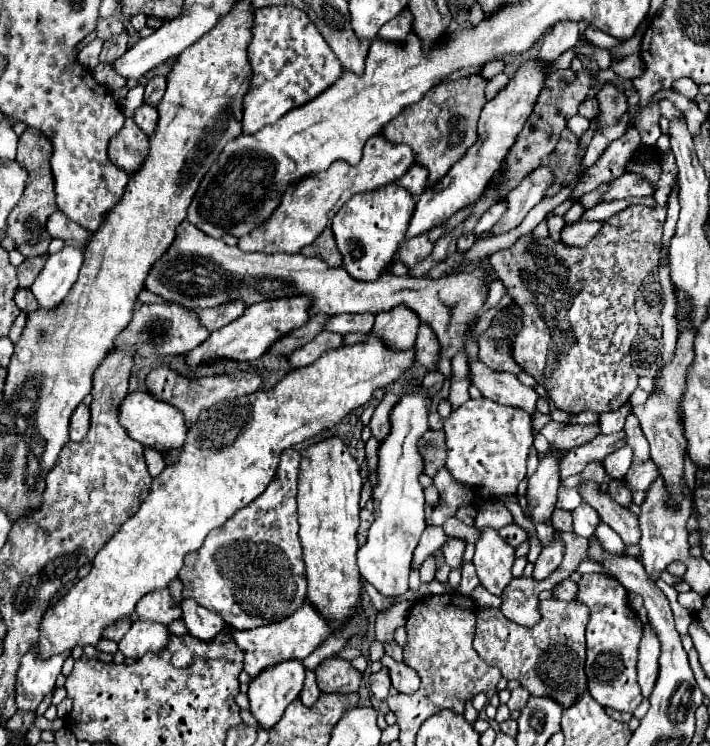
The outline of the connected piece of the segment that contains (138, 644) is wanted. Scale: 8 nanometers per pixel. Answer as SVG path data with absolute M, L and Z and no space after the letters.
M134 621L128 633L118 641L118 649L124 657L140 659L144 653L158 653L168 645L170 631L156 621Z

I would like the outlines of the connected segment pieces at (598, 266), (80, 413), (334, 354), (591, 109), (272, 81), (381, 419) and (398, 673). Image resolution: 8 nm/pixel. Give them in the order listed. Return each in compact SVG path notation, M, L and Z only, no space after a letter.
M672 151L662 153L660 165L662 173L653 195L658 207L650 209L645 205L633 205L616 213L604 222L600 233L586 247L566 247L552 239L532 239L532 233L528 233L512 247L490 255L490 263L494 265L498 279L504 281L508 293L514 301L518 301L518 305L522 305L524 311L520 331L512 343L514 359L528 375L536 379L536 383L546 389L548 399L560 411L616 411L638 387L638 375L634 373L630 359L630 345L638 333L634 295L644 277L658 265L658 249L654 249L654 241L662 237L666 203L678 173Z
M80 403L70 417L70 441L82 441L90 429L90 409Z
M368 333L366 341L356 345L344 345L342 349L330 349L314 363L290 371L272 391L256 391L250 395L222 401L204 409L198 421L188 429L186 445L172 465L152 481L150 495L140 505L138 513L130 517L122 529L98 551L92 559L90 573L80 579L66 597L52 605L40 625L40 657L52 657L74 649L76 645L96 645L102 639L102 629L112 625L120 617L130 617L136 603L154 589L164 589L178 575L186 553L200 549L206 535L222 527L238 509L254 501L272 481L282 451L302 443L320 431L336 427L348 413L366 405L372 393L388 383L394 383L402 373L414 365L416 353L412 349L390 349L380 337Z
M586 99L580 109L578 109L578 115L586 117L586 119L594 119L598 115L598 101L596 99Z
M268 5L256 9L250 31L252 31L252 41L248 43L248 63L252 69L252 77L250 77L250 89L244 95L242 103L242 133L256 133L264 125L276 123L290 109L318 97L344 73L342 63L338 61L338 57L334 57L332 49L326 45L318 29L310 23L306 13L302 13L292 5Z
M386 393L384 399L380 401L380 405L376 407L370 421L370 431L378 441L384 441L386 435L390 433L390 411L394 409L394 403L398 403L402 397L402 393Z
M390 655L382 657L382 665L388 669L390 679L392 679L392 687L396 691L416 691L418 689L418 685L420 685L418 675L410 667L394 661Z

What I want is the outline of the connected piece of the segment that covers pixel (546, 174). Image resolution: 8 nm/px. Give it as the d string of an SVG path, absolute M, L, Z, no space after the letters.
M542 165L538 169L534 169L530 175L526 175L526 179L514 187L508 195L506 195L506 213L500 217L500 221L490 229L490 235L500 235L500 233L506 233L514 227L518 227L526 213L542 201L544 197L544 191L546 191L546 185L550 185L550 167L548 165Z

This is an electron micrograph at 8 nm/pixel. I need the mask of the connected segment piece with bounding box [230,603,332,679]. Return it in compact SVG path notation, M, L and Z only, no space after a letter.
M304 603L302 609L294 611L290 617L286 617L286 621L278 621L274 625L266 625L266 627L256 627L250 631L238 631L238 629L230 629L230 637L234 639L234 643L244 651L244 671L250 675L250 679L258 677L264 669L278 665L282 661L288 659L298 659L302 661L304 657L308 657L322 641L326 641L332 635L332 629L328 627L328 623L316 613L316 609L310 603Z

